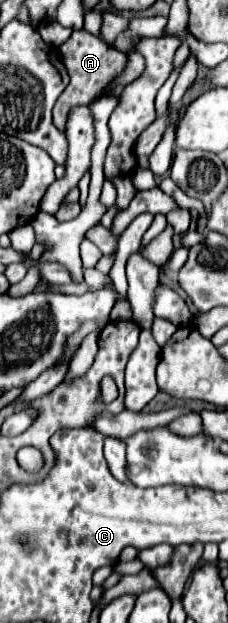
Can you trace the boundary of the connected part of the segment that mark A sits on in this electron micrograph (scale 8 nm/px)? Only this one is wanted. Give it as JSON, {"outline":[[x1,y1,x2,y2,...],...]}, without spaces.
{"outline":[[77,30,69,36,67,42,63,42,63,64,71,76,69,86,63,90,63,94,59,96,55,108,53,108,53,122,59,130,65,130,65,120,69,114,69,108,75,108,75,104,79,106,87,106,93,98,101,96,107,88,107,84,125,68,127,56,115,48,109,48,103,40,99,40,97,36,85,32,85,30]]}

